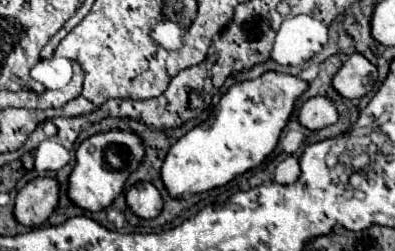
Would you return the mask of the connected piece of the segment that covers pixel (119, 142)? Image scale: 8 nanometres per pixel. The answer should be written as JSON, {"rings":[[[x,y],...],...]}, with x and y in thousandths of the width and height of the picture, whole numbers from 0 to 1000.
{"rings":[[[271,518],[210,558],[195,590],[195,645],[175,701],[175,789],[230,845],[251,845],[311,765],[322,709],[357,661],[367,629],[362,558],[332,518]]]}

